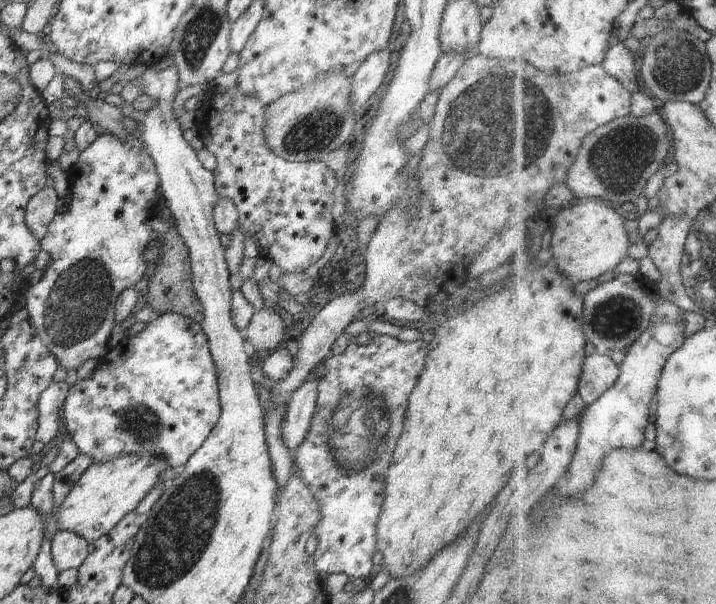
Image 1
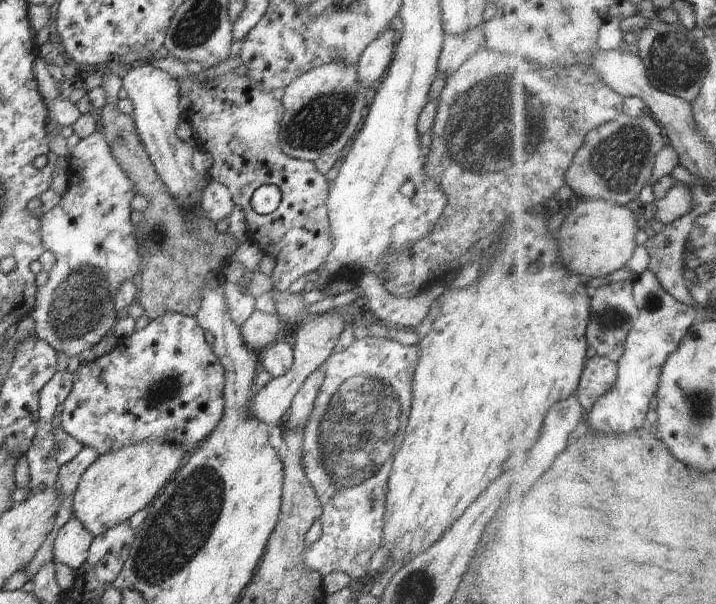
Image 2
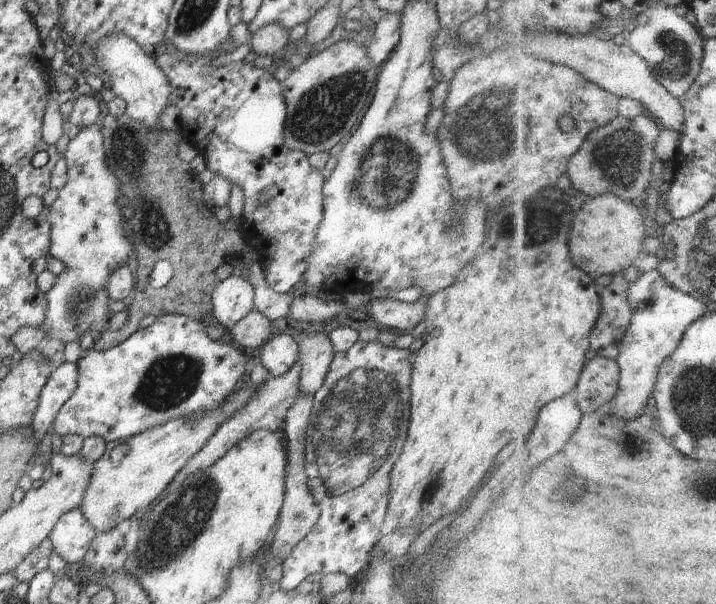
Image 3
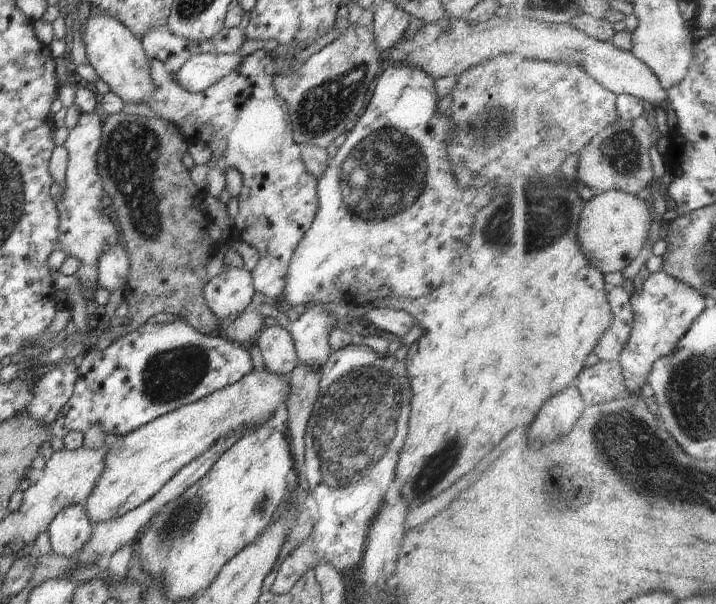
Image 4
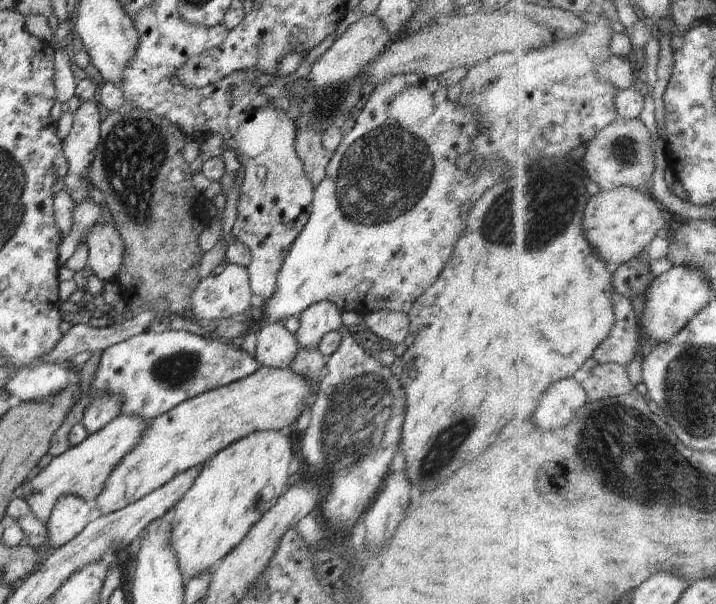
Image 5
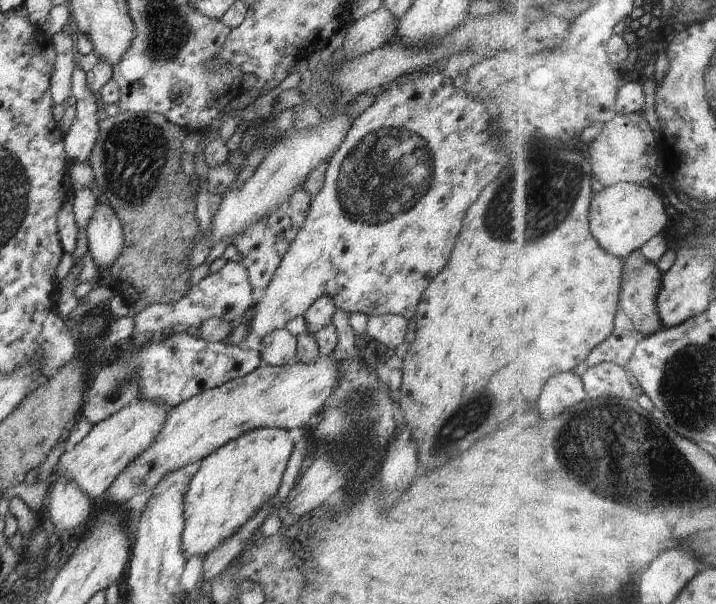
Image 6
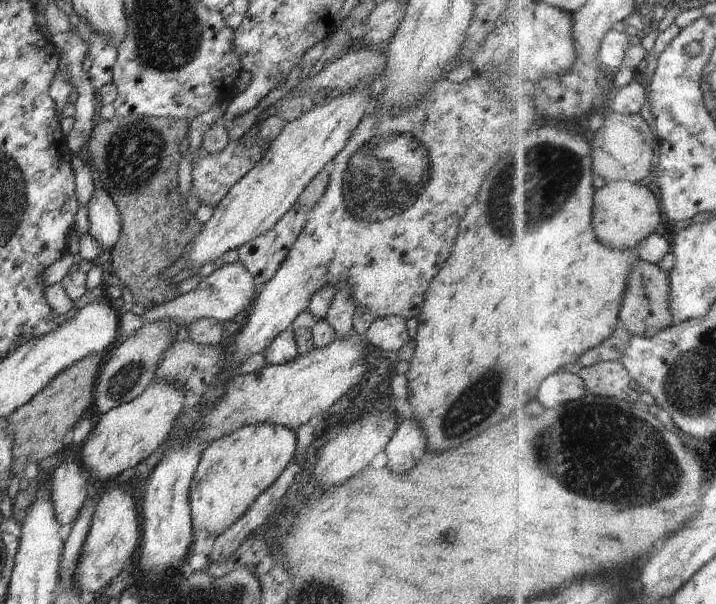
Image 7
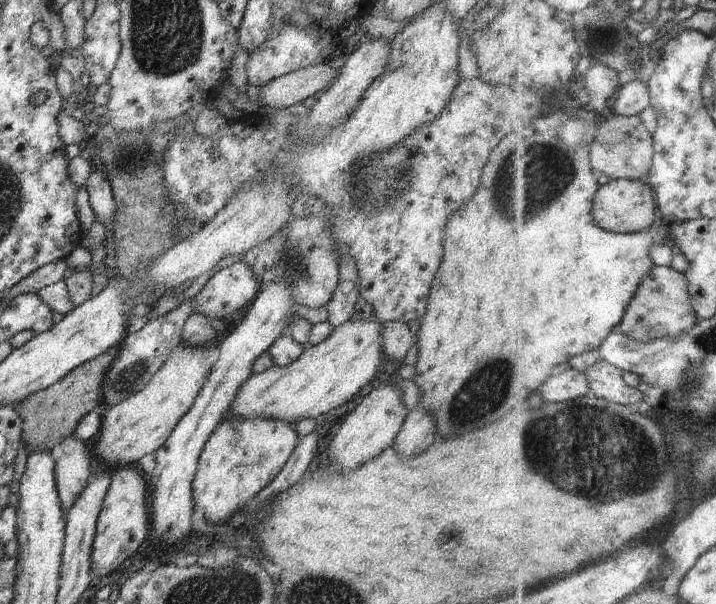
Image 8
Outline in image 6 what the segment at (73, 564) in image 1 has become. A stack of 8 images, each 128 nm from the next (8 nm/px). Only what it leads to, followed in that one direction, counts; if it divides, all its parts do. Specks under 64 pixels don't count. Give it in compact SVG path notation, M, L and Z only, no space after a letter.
M60 478L52 483L48 514L55 528L55 538L84 524L90 516L90 499L74 482Z

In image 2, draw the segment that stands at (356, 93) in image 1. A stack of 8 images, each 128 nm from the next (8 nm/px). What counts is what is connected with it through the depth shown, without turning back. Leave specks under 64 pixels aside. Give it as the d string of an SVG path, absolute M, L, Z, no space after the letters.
M388 28L372 44L366 46L357 62L358 80L366 91L378 85L378 79L388 70L395 53L394 31Z

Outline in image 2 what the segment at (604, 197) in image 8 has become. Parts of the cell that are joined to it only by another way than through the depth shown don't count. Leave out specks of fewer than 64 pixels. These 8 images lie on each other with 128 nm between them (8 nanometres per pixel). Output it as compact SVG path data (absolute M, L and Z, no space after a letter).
M584 199L570 214L560 232L560 258L570 270L588 278L608 276L620 268L626 268L632 260L638 244L636 236L643 226L634 210L606 199Z

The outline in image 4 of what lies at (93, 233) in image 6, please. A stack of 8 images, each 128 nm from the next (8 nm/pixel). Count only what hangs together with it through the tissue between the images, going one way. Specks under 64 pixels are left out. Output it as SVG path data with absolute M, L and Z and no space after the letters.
M122 244L108 248L98 262L98 287L112 293L114 290L124 290L130 272L130 258Z

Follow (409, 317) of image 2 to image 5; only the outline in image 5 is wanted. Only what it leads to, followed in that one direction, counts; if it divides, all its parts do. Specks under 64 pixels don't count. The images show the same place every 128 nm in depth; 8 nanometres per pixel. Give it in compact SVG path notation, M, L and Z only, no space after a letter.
M384 310L366 312L363 321L374 334L392 344L402 344L404 338L412 331L409 316L400 312Z

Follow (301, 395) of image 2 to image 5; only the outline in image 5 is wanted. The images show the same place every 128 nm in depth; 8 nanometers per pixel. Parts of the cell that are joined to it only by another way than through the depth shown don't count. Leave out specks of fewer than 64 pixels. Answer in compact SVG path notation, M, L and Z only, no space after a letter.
M328 301L311 304L300 314L300 328L294 334L300 349L318 349L320 340L327 332L339 331L344 326L339 308Z

